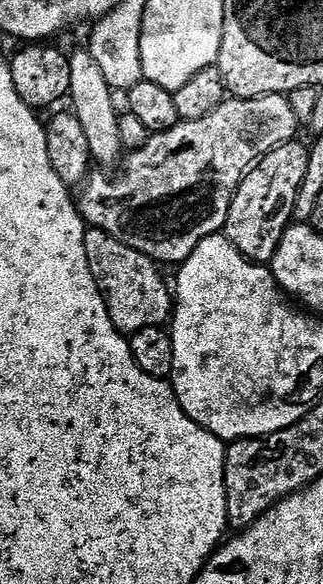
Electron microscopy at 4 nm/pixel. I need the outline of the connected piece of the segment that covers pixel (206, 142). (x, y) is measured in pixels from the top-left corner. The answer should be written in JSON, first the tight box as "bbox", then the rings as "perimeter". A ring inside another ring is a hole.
{"bbox":[77,94,301,264],"perimeter":[[[266,94],[260,98],[228,97],[216,110],[209,112],[209,116],[201,116],[201,120],[180,120],[165,132],[151,134],[141,149],[130,151],[122,159],[119,174],[112,178],[107,172],[92,173],[77,194],[79,215],[88,227],[105,231],[121,240],[121,244],[146,254],[156,264],[181,264],[201,240],[222,231],[243,177],[266,154],[273,152],[273,148],[292,141],[298,130],[301,130],[301,123],[293,116],[293,108],[285,94]]]}

